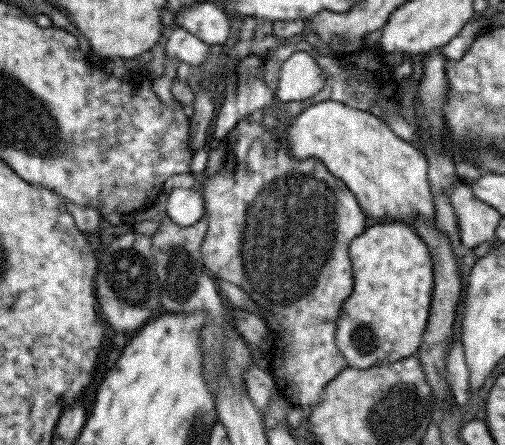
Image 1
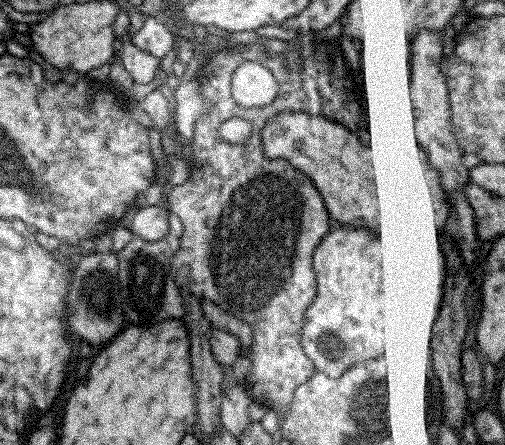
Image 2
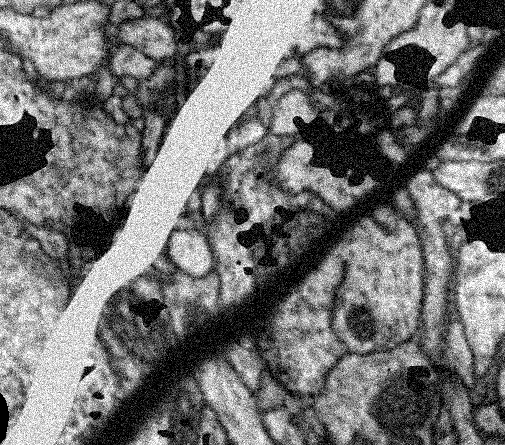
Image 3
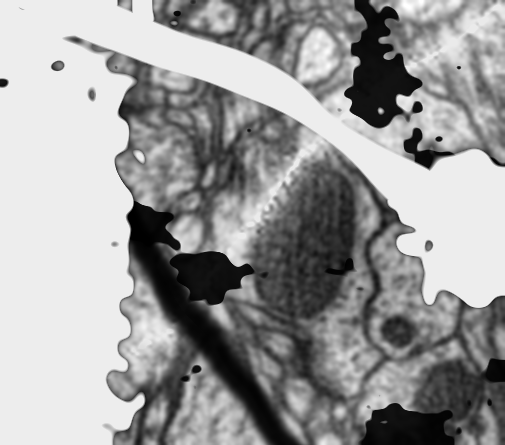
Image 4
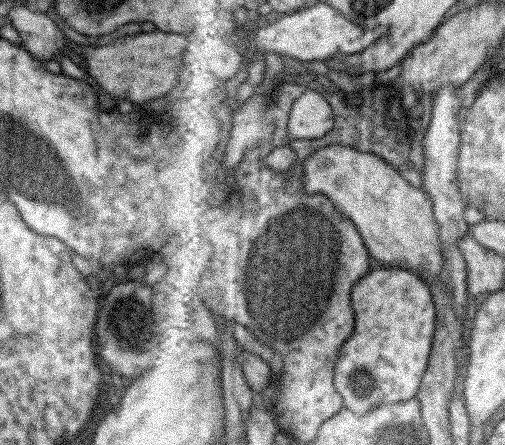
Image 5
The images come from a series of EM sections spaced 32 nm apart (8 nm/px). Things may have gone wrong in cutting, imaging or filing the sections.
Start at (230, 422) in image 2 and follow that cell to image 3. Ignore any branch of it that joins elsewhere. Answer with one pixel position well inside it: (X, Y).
(248, 364)

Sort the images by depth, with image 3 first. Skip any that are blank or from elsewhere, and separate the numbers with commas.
3, 1, 4, 5, 2

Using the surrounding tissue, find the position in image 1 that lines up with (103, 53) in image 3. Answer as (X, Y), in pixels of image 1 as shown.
(157, 36)

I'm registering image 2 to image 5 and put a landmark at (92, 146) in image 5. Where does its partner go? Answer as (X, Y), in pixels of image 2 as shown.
(41, 123)

